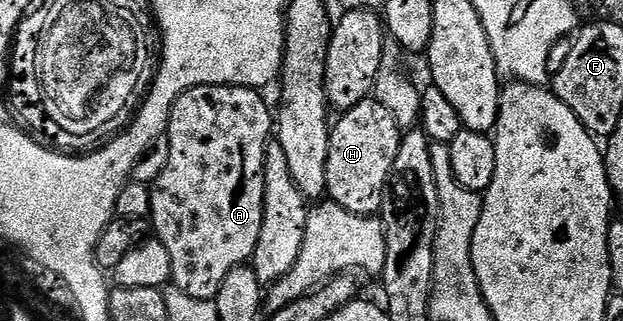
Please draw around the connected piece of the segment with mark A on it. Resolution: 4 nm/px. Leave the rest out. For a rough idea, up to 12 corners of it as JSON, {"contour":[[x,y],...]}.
{"contour":[[259,89],[172,105],[151,229],[203,302],[262,232]]}

